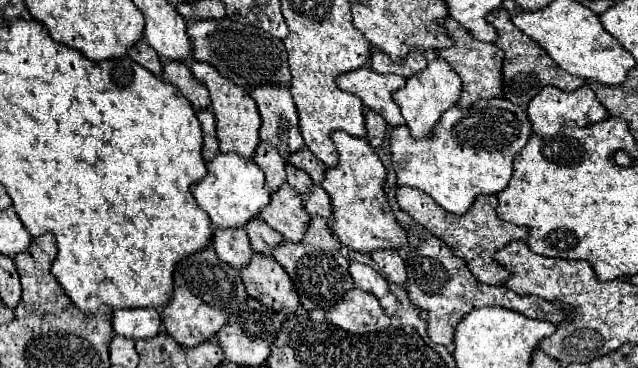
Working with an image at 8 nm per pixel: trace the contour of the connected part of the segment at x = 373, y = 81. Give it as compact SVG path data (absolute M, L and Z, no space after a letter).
M358 68L354 72L346 72L340 76L338 86L350 94L356 94L358 98L362 98L362 102L378 112L380 116L384 116L384 120L390 126L404 126L404 116L398 108L398 104L394 102L392 94L406 86L406 78L404 76L396 76L396 74L376 74L372 68Z

